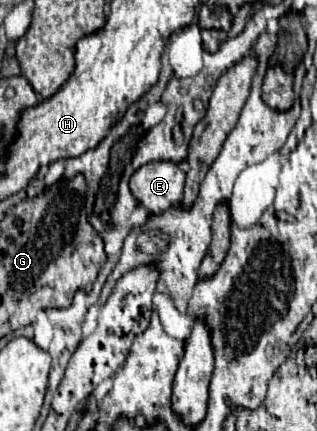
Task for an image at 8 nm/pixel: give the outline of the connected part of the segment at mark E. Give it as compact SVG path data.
M146 163L130 177L130 191L150 215L160 215L182 199L184 179L176 163Z

